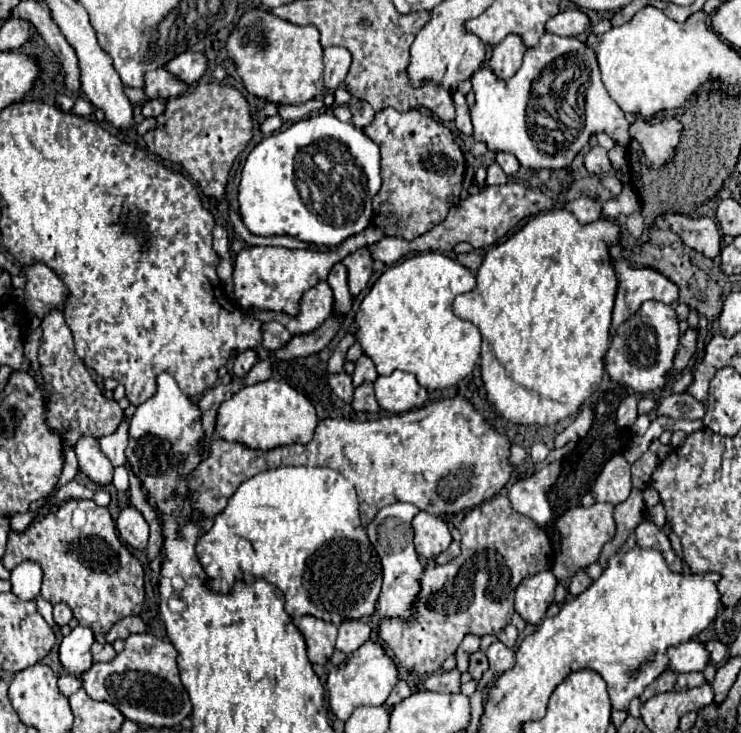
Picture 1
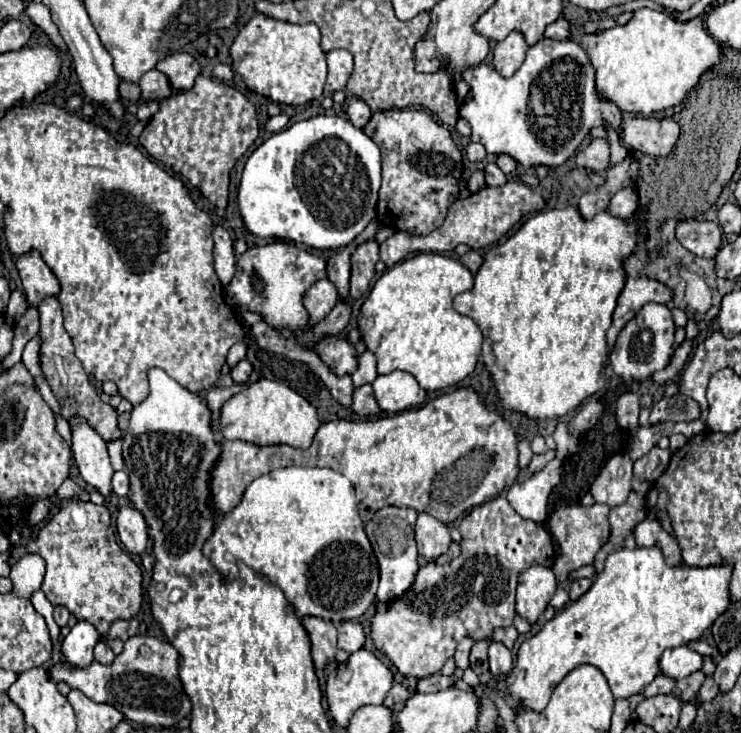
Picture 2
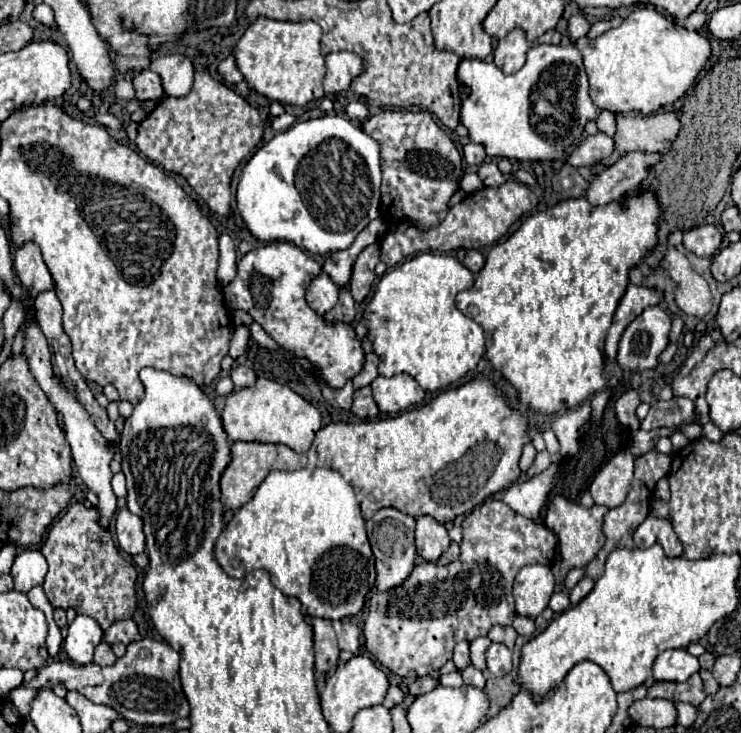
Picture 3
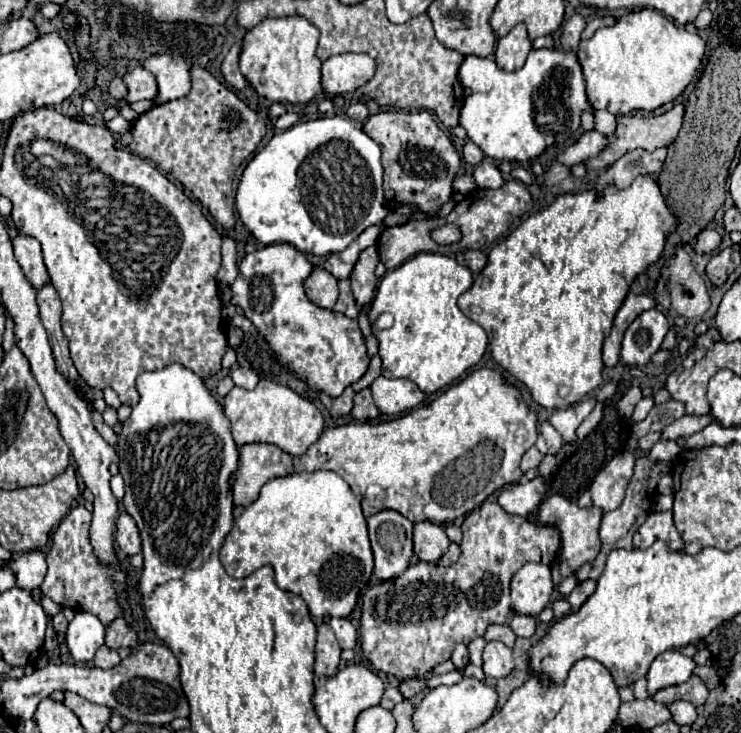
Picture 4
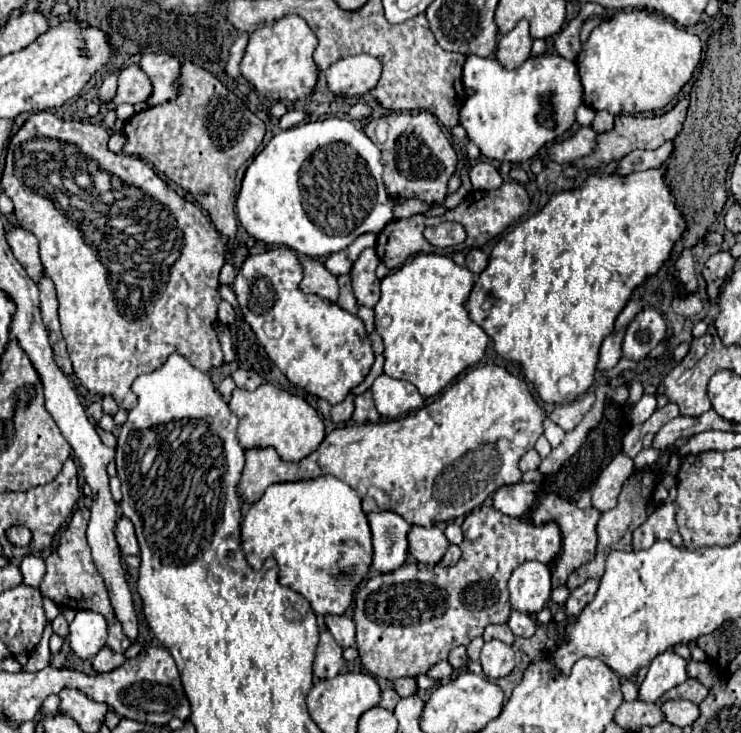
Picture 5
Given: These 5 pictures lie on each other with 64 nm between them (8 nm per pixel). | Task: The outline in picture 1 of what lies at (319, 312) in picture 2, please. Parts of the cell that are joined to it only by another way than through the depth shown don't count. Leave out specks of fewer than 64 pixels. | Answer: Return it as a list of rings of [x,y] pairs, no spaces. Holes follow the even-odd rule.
[[[318,282],[314,288],[304,292],[300,300],[300,312],[296,316],[272,311],[255,311],[254,316],[262,322],[278,320],[282,326],[286,326],[286,330],[292,336],[296,336],[296,334],[310,334],[320,324],[324,324],[332,316],[332,306],[334,296],[330,286],[326,282]]]

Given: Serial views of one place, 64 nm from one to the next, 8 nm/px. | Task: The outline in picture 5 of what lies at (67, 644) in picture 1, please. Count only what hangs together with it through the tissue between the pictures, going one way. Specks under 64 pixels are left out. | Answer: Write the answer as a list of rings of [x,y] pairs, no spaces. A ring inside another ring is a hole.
[[[90,610],[76,612],[76,618],[70,624],[68,642],[78,658],[86,660],[96,656],[96,652],[106,644],[106,638],[108,638],[108,624],[104,616]]]

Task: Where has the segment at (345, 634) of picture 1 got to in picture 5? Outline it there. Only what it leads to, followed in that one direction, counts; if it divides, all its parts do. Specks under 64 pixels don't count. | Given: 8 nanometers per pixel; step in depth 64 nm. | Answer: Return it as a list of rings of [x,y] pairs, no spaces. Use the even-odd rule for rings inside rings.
[[[326,616],[326,626],[334,634],[336,642],[342,648],[350,648],[356,644],[356,626],[348,616]]]

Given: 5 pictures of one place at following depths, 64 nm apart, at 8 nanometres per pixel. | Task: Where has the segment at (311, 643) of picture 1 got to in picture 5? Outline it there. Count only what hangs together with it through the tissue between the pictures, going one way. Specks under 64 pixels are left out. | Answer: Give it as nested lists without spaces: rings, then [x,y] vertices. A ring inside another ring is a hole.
[[[324,628],[320,632],[320,642],[316,648],[314,660],[314,676],[316,678],[334,678],[344,666],[342,648],[336,644],[334,636]]]

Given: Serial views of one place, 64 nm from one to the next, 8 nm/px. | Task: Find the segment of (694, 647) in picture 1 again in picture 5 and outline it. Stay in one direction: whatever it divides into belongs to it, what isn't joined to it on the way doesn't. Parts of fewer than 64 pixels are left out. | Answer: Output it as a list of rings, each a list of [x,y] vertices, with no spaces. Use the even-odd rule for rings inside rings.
[[[674,650],[658,654],[648,668],[638,698],[644,702],[656,702],[666,690],[682,684],[688,678],[686,664],[688,662],[682,656],[678,656]]]

